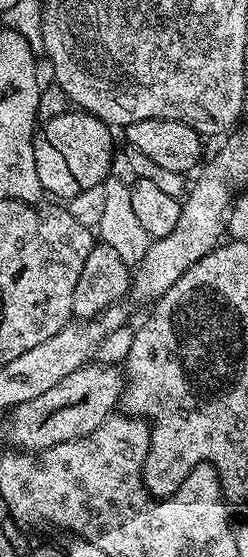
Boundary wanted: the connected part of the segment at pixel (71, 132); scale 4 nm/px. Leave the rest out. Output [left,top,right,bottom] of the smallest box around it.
[35,110,115,202]

